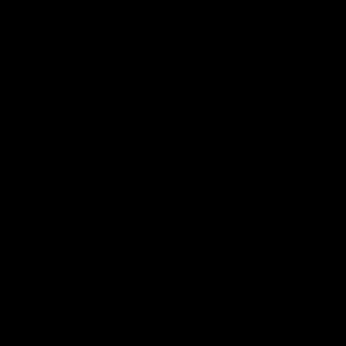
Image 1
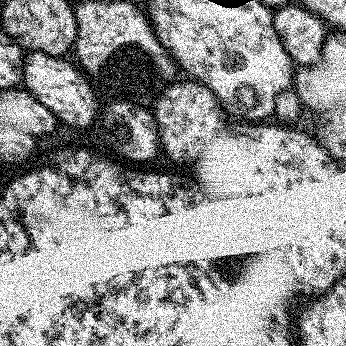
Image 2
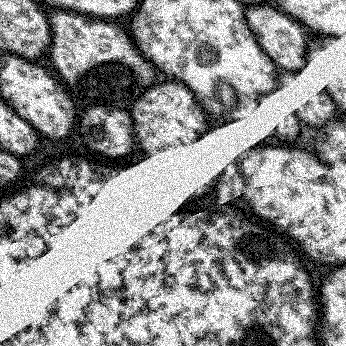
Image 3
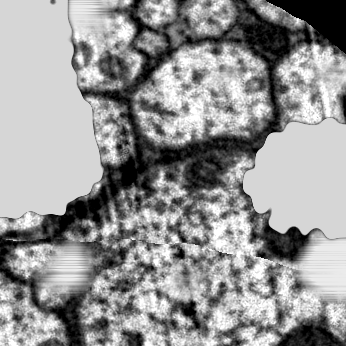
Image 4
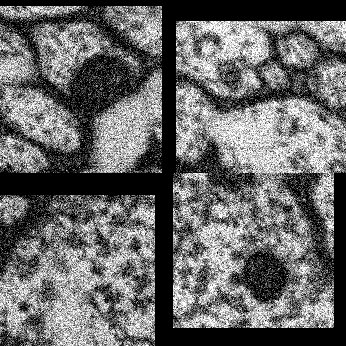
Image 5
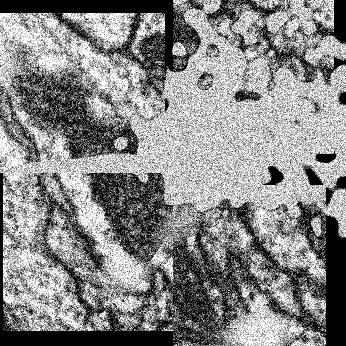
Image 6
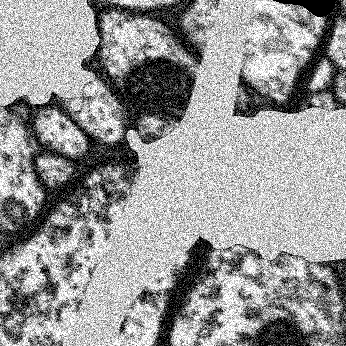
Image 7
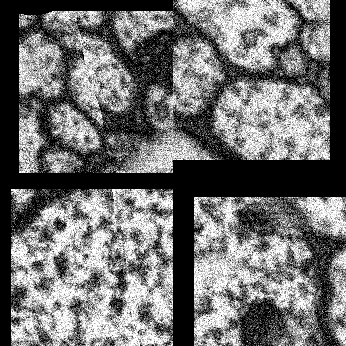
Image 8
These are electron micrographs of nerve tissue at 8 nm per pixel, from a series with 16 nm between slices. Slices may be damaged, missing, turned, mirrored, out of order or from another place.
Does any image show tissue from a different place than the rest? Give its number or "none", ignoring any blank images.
6

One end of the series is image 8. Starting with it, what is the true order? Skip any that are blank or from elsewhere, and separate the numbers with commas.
8, 7, 5, 4, 3, 2

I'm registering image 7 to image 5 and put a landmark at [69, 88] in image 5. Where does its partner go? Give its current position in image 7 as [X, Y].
[123, 80]

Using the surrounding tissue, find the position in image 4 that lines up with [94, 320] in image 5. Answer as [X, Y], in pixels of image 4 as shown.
[186, 338]

